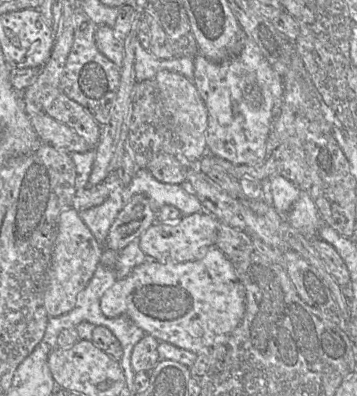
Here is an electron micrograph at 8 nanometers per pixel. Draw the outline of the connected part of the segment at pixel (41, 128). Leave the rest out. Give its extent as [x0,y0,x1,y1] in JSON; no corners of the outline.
[25,101,93,153]

